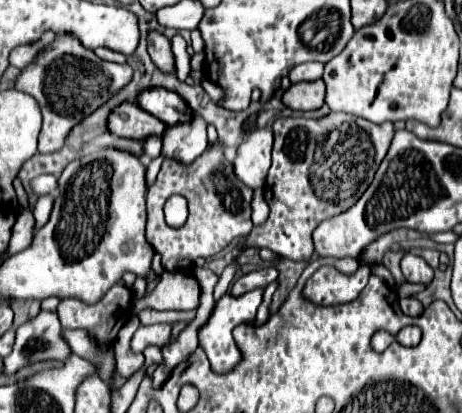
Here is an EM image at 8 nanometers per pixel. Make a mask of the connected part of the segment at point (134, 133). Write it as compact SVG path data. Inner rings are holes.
M125 101L109 113L107 129L117 137L145 139L149 135L163 135L165 123L161 123L159 119L153 119L153 115L149 115L147 111L141 111L141 107L137 107L135 103Z

